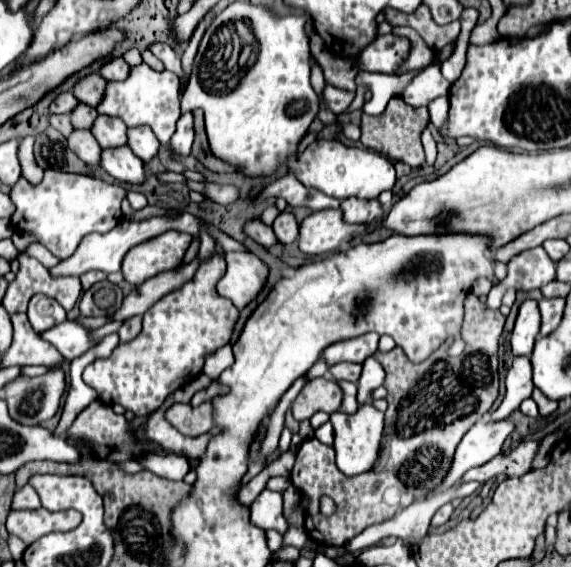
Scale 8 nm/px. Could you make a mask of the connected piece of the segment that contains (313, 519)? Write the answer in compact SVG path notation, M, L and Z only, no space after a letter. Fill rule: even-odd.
M467 294L465 298L465 318L461 326L461 338L467 342L465 354L459 360L451 360L447 356L447 344L445 342L435 354L431 354L425 362L413 364L405 356L401 348L393 348L391 352L377 352L377 362L385 368L385 388L387 388L387 402L389 408L385 412L385 434L383 434L383 450L379 454L379 462L375 464L375 470L369 470L367 474L359 474L359 478L343 478L343 474L335 466L335 450L331 446L321 444L317 438L303 440L299 446L295 466L290 473L291 482L297 490L307 494L311 498L311 506L305 512L305 530L309 538L313 540L325 540L327 544L347 544L357 534L361 534L365 528L385 522L393 518L399 508L407 508L415 500L423 500L429 492L433 492L437 486L441 486L443 478L447 476L453 454L465 436L465 432L485 414L489 412L491 404L497 398L497 346L503 332L505 316L499 310L487 310L485 304L479 302L477 296ZM321 496L329 496L337 510L331 516L323 516L319 510Z

